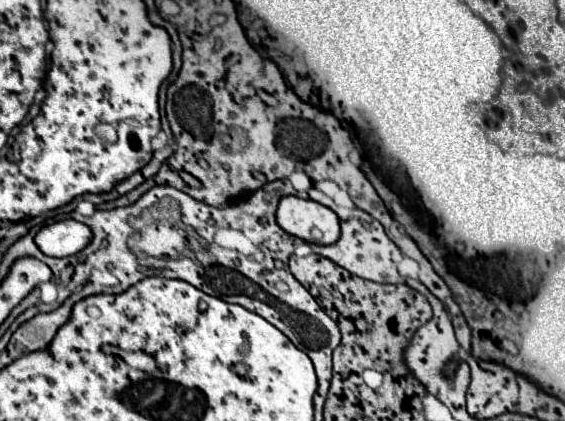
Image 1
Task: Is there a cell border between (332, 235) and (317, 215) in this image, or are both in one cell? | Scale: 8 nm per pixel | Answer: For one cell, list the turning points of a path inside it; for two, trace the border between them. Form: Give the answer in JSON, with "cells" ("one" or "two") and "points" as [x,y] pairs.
{"cells":"one","points":[[327,224]]}

